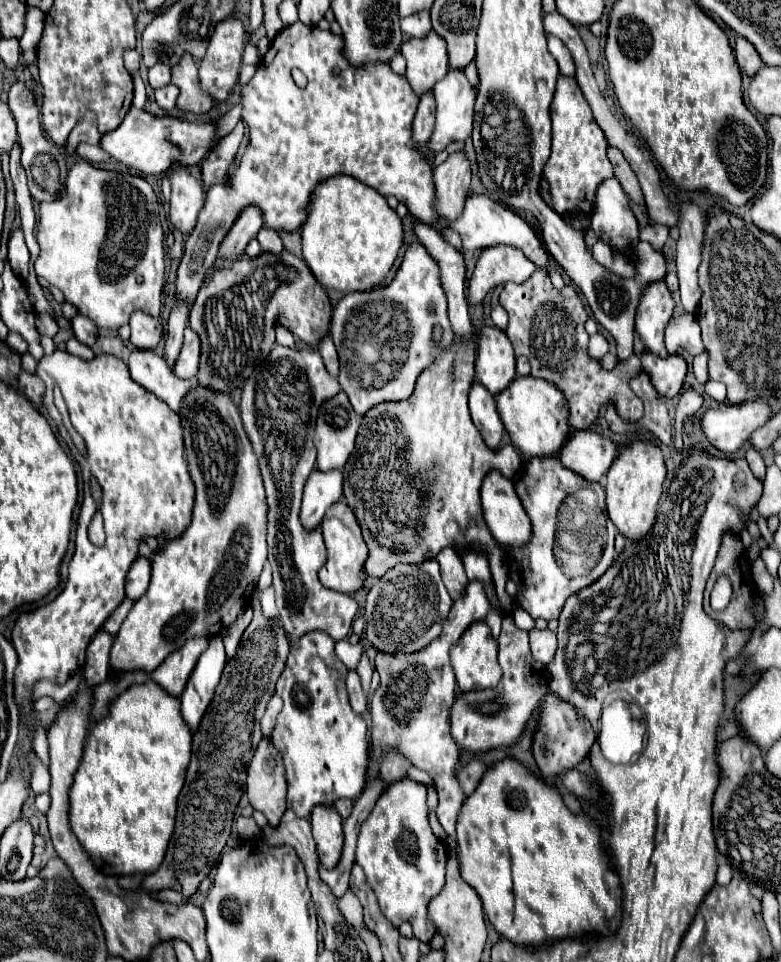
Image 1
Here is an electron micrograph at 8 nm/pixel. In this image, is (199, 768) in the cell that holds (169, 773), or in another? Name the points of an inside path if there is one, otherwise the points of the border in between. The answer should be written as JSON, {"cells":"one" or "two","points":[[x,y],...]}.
{"cells":"two","points":[[166,853],[175,829],[178,797],[184,788],[187,768],[191,761],[193,732]]}

